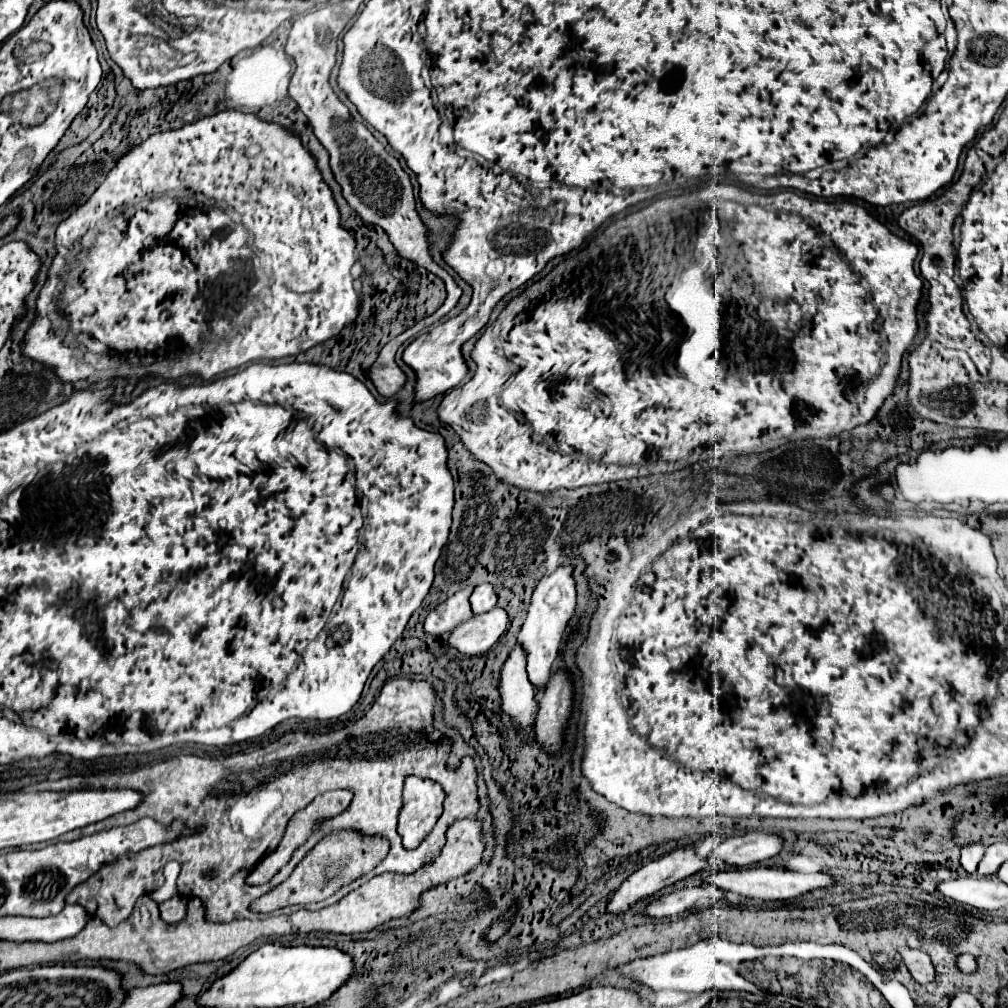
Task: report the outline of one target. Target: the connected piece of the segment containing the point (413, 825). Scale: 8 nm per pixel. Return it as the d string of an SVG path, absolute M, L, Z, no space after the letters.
M410 776L404 782L402 798L404 802L398 816L398 834L402 836L404 848L412 850L424 840L434 822L440 818L444 790L438 782Z

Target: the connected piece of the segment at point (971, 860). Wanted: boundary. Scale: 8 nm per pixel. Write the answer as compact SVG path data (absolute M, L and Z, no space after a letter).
M968 844L968 846L962 846L960 864L962 864L962 868L964 868L968 874L974 874L978 862L982 860L982 856L984 856L984 846L982 846L982 844Z

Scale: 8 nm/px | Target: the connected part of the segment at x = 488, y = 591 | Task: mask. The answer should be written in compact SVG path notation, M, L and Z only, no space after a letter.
M480 584L474 588L472 596L470 596L470 602L472 602L472 612L474 614L482 614L482 612L488 612L496 606L496 592L494 592L494 586L492 584Z

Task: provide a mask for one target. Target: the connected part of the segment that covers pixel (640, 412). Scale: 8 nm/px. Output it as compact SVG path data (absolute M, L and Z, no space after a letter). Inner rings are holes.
M716 181L708 182L703 187L680 196L655 199L650 206L612 222L600 236L588 242L586 248L566 258L548 276L544 276L540 282L530 284L518 298L512 300L496 320L496 324L490 326L486 334L478 340L472 352L472 358L478 364L478 374L474 374L472 380L450 390L444 396L438 408L438 416L442 422L448 422L460 434L464 446L478 460L488 464L494 470L494 474L502 478L502 482L536 492L580 488L624 478L640 478L658 472L674 472L702 458L756 454L774 450L794 440L836 436L842 430L852 430L858 424L870 422L876 410L880 408L882 400L894 388L904 350L912 344L918 332L916 306L922 290L922 280L914 272L916 254L916 244L912 244L906 238L894 236L884 224L880 224L862 206L854 202L826 202L808 198L789 189L786 192L781 190L778 194L762 196L735 184ZM710 222L716 228L714 246L718 252L718 266L714 274L706 274L706 284L718 294L720 300L720 346L712 356L712 368L696 368L696 362L686 362L686 366L682 366L682 342L688 336L688 328L682 326L682 316L670 306L668 300L672 292L672 282L680 278L682 270L686 270L692 262L696 242L702 238L704 232L708 232Z

